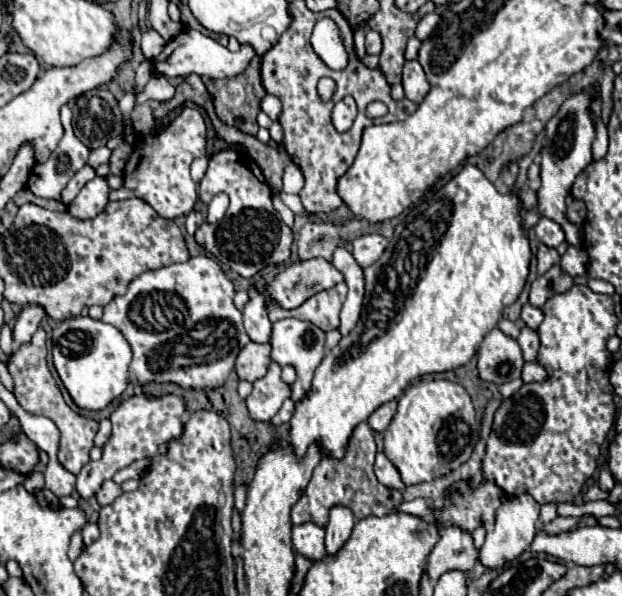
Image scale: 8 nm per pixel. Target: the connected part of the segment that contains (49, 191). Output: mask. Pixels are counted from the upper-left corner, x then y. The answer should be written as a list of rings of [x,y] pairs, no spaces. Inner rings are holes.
[[[63,106],[61,108],[61,122],[65,128],[63,138],[57,150],[51,154],[51,158],[43,164],[33,166],[29,174],[27,186],[35,196],[59,200],[63,188],[73,178],[73,174],[87,164],[89,148],[83,142],[79,142],[77,136],[73,134],[71,118],[73,118],[71,108]]]

